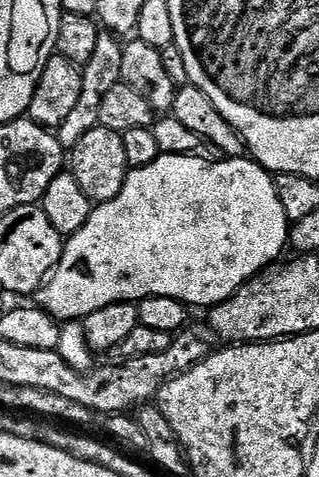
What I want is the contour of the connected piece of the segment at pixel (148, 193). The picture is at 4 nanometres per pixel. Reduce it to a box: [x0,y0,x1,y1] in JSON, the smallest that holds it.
[36,154,288,322]

